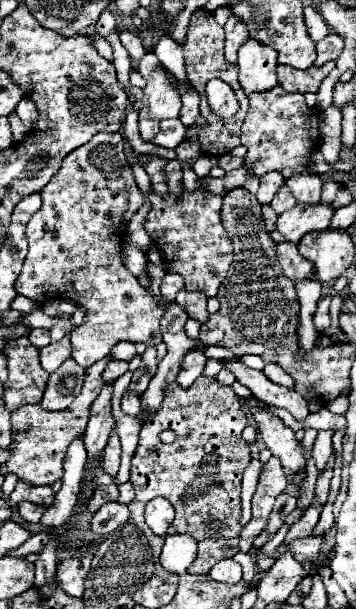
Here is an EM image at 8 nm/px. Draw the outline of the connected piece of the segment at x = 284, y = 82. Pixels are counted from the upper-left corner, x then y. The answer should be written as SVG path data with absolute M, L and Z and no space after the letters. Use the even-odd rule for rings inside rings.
M334 61L322 65L322 67L308 67L306 71L294 69L294 67L282 67L278 65L278 83L286 89L286 91L298 91L298 93L308 93L308 91L318 91L322 79L334 69ZM282 69L288 69L286 75L282 73Z

